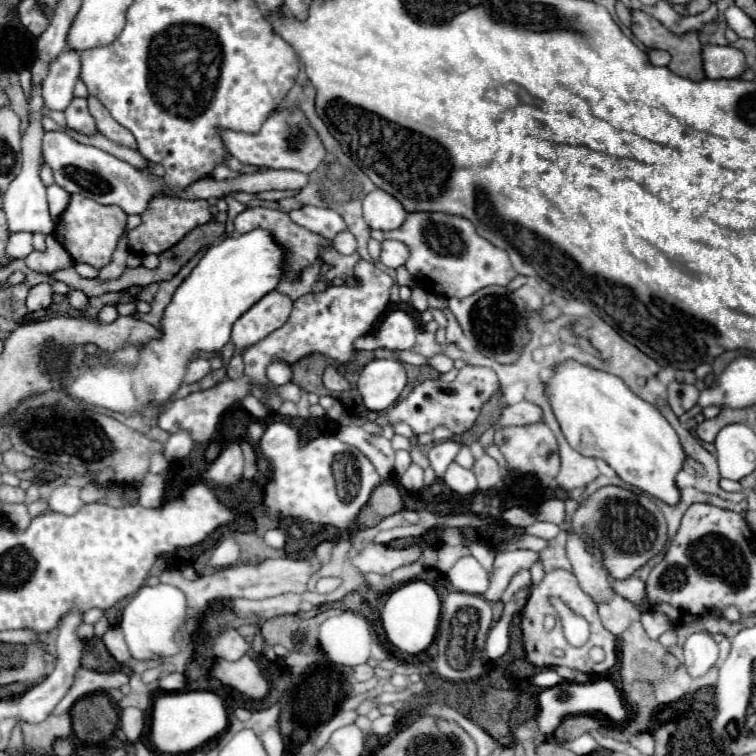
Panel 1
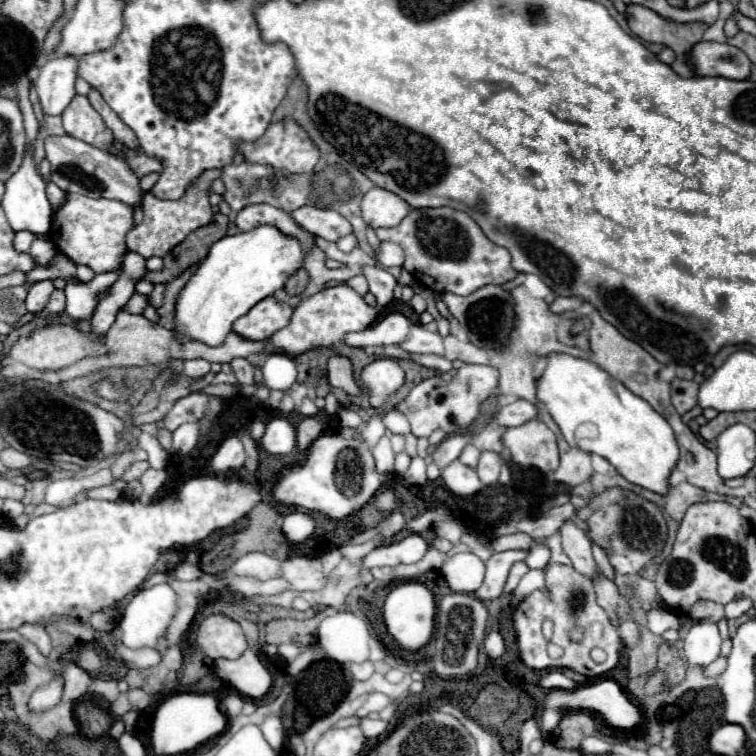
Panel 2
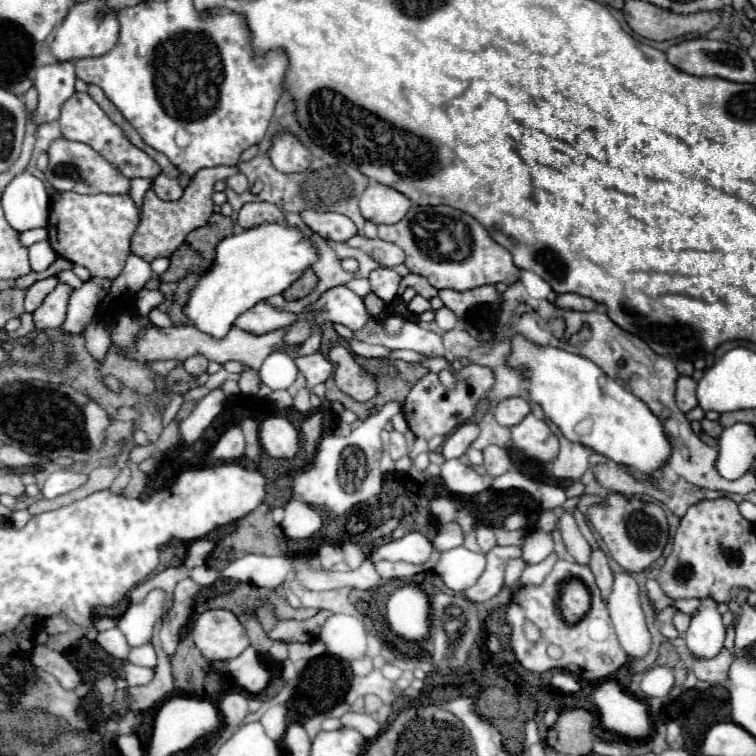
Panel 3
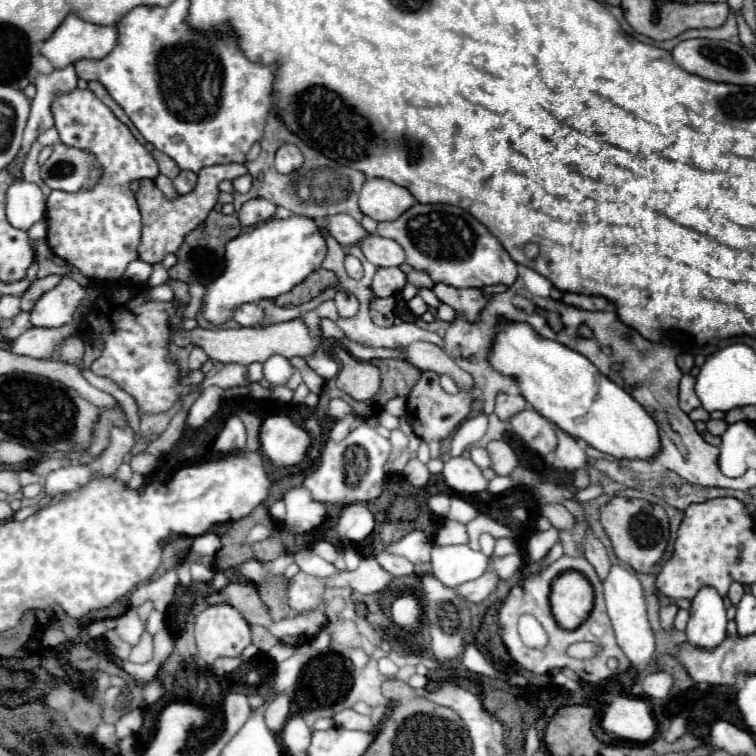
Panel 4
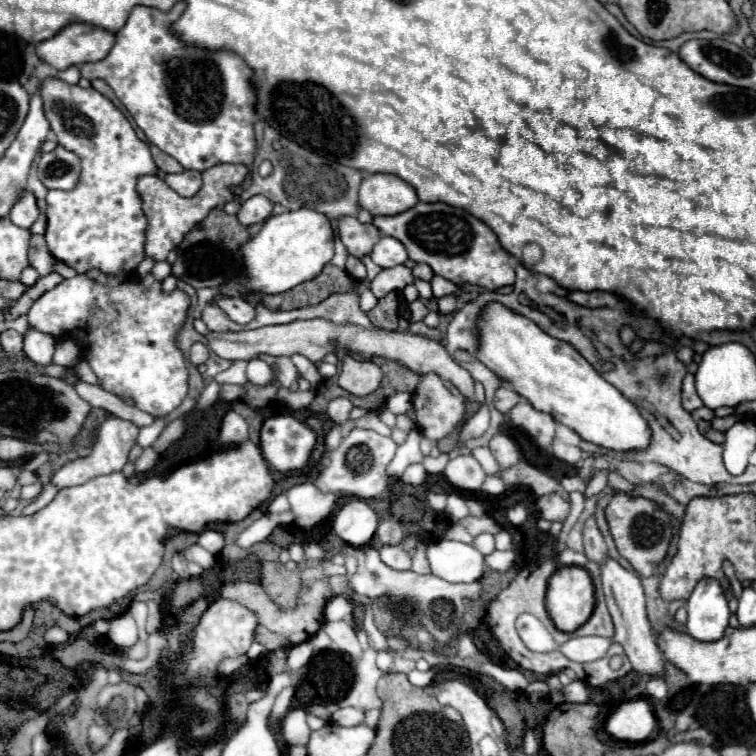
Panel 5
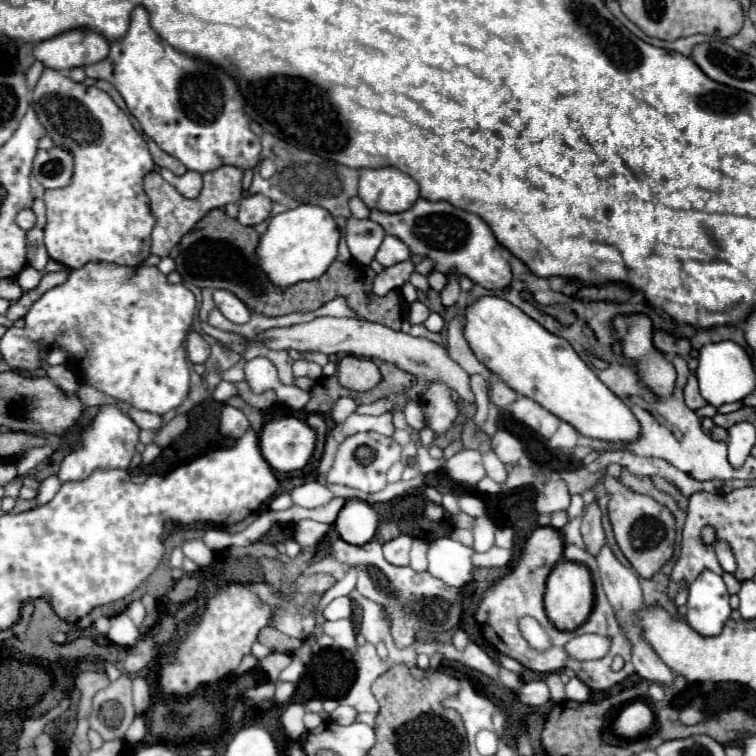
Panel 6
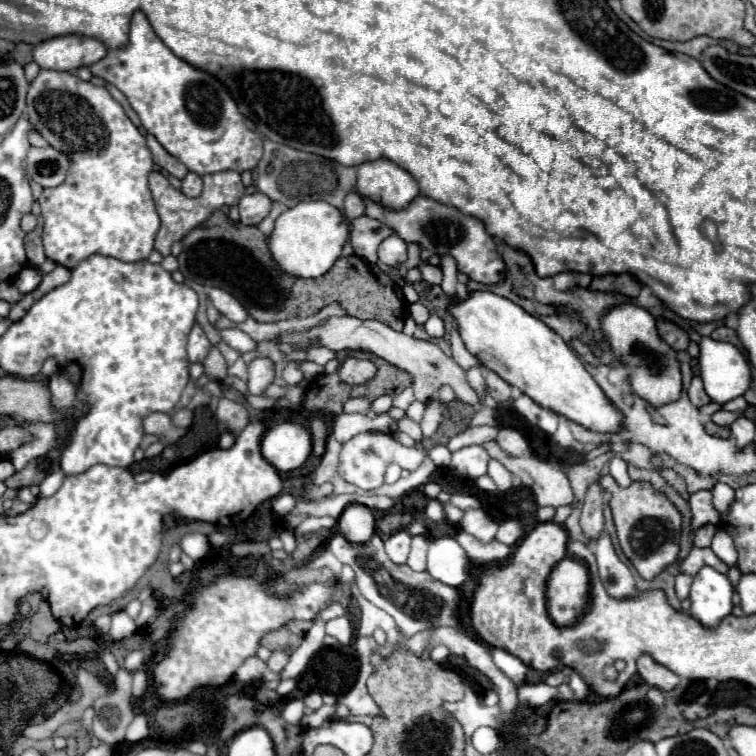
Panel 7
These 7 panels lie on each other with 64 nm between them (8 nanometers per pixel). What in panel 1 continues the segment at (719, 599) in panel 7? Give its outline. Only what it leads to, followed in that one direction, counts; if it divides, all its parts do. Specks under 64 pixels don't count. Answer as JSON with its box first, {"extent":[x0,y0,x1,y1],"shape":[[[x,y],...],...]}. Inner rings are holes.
{"extent":[684,630,718,676],"shape":[[[698,630],[688,636],[684,648],[684,666],[692,676],[706,674],[718,660],[718,642],[708,630]]]}

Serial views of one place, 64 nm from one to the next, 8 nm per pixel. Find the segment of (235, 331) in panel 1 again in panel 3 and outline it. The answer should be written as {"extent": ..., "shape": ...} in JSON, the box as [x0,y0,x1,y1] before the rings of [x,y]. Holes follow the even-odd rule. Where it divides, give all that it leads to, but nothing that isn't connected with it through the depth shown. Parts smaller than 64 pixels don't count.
{"extent":[234,302,313,334],"shape":[[[258,302],[252,308],[248,308],[246,312],[242,312],[234,324],[242,330],[252,332],[252,334],[264,334],[264,332],[272,332],[276,328],[288,326],[288,324],[301,319],[313,320],[313,315],[295,316],[290,312],[280,312],[266,302]]]}

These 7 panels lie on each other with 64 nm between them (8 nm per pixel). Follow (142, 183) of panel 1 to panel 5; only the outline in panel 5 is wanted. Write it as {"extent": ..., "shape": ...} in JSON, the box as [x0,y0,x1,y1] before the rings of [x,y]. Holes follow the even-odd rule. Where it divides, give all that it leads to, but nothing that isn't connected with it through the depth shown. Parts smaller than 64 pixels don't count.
{"extent":[36,146,80,190],"shape":[[[56,146],[52,152],[40,154],[40,160],[36,162],[36,170],[38,170],[38,178],[46,188],[70,190],[78,182],[80,158],[74,152]]]}

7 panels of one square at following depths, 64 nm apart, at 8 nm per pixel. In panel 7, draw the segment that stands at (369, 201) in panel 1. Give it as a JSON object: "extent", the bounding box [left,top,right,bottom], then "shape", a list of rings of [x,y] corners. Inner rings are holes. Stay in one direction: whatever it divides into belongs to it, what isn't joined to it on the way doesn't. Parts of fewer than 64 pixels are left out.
{"extent":[356,158,420,208],"shape":[[[388,158],[364,162],[356,172],[356,192],[380,204],[388,204],[388,208],[404,208],[420,194],[416,180]]]}

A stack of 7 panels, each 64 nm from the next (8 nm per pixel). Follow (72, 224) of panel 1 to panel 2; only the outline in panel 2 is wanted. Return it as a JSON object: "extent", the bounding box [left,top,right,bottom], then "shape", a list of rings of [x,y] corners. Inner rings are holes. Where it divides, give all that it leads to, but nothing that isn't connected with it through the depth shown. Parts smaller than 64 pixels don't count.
{"extent":[48,193,134,274],"shape":[[[67,193],[66,202],[54,210],[52,228],[48,232],[52,244],[68,256],[74,264],[90,266],[96,274],[112,272],[122,266],[126,254],[126,234],[134,228],[134,208],[108,198],[85,198],[78,193]]]}

